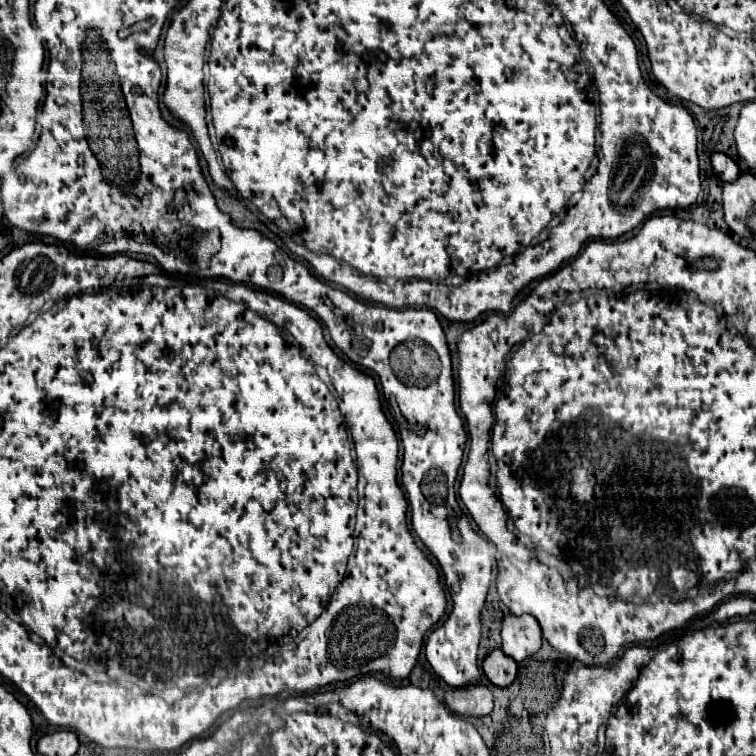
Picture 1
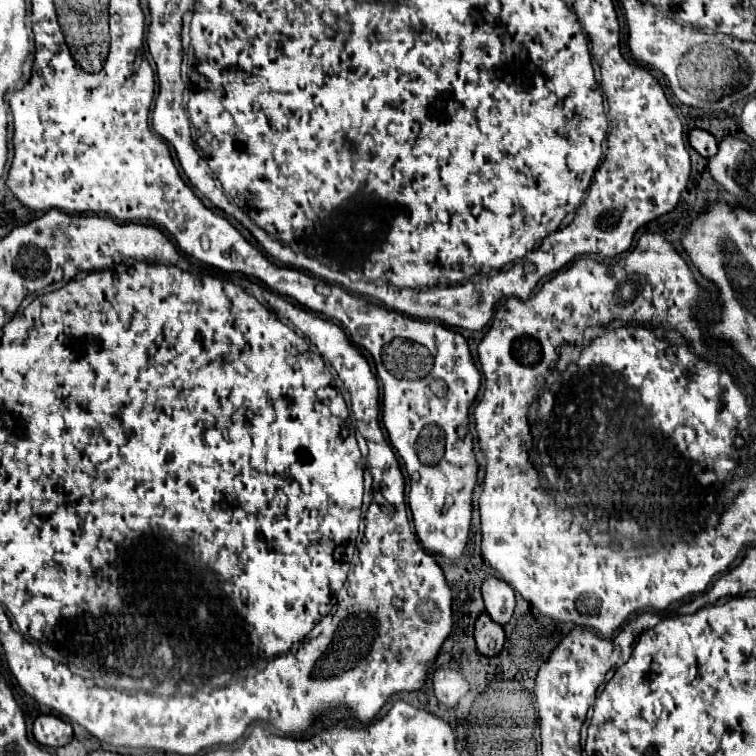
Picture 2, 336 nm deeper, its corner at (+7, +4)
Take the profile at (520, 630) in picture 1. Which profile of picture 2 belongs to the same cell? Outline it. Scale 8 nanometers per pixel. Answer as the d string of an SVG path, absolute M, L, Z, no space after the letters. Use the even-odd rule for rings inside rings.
M490 576L482 584L482 596L484 596L486 612L490 614L490 618L498 622L500 626L508 624L514 614L514 606L516 606L514 590L504 580Z

